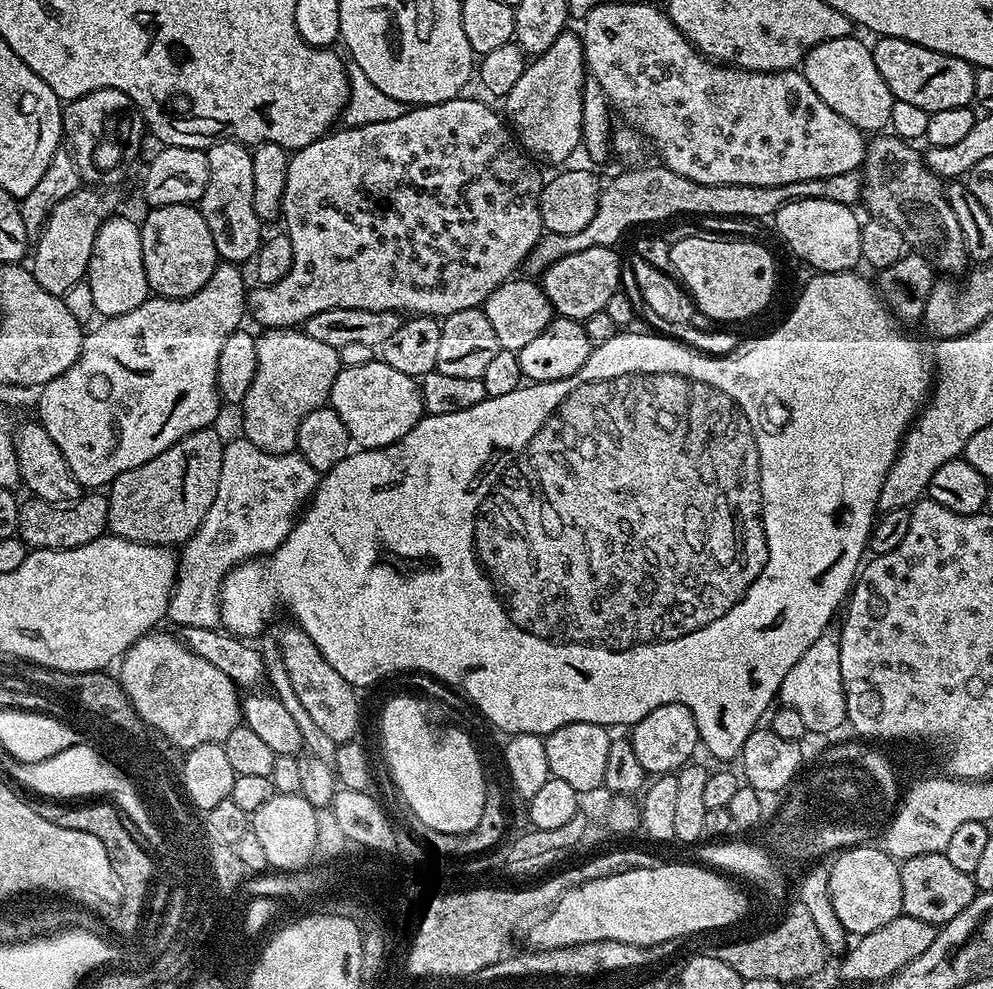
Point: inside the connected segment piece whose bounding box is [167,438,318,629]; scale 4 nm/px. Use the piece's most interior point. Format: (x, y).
(260, 496)

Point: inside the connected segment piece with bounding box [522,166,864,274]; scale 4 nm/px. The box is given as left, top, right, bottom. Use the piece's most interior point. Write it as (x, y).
(643, 195)

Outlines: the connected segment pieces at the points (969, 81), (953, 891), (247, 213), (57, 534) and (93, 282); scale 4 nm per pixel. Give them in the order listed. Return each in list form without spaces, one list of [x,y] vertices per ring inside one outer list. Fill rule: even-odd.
[[[881,36],[871,45],[874,66],[882,74],[886,86],[890,86],[893,101],[910,102],[928,112],[954,110],[957,106],[969,107],[975,101],[974,74],[976,68],[954,54],[942,54],[938,50],[926,50],[906,38]]]
[[[931,852],[918,854],[914,858],[900,864],[900,877],[902,878],[902,906],[903,915],[910,918],[922,918],[937,926],[950,923],[977,894],[975,879],[969,873],[958,870],[950,862],[944,852]]]
[[[221,138],[206,150],[210,178],[206,182],[206,190],[198,202],[202,218],[206,218],[206,227],[210,230],[210,238],[214,240],[217,257],[221,261],[247,265],[260,249],[262,221],[254,210],[254,162],[249,145],[240,144],[236,140]]]
[[[92,490],[81,495],[73,504],[47,504],[35,498],[25,499],[18,510],[18,535],[29,549],[49,548],[66,550],[86,546],[108,532],[108,498],[99,491]]]
[[[113,214],[98,230],[90,254],[86,279],[94,297],[94,309],[101,317],[130,314],[150,298],[146,266],[142,262],[140,224],[128,216]]]

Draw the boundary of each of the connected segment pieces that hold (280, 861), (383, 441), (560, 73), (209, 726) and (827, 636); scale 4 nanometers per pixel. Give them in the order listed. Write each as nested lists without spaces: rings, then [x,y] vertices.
[[[277,794],[271,796],[258,810],[250,814],[250,836],[257,840],[266,854],[268,868],[280,874],[296,874],[316,855],[315,835],[317,823],[315,821],[316,809],[306,798],[299,794]]]
[[[379,358],[362,366],[341,367],[338,378],[334,378],[330,406],[342,418],[348,437],[360,450],[390,446],[410,434],[426,414],[417,377],[402,374]]]
[[[572,30],[560,33],[550,49],[525,67],[517,85],[504,97],[504,112],[517,141],[529,155],[558,164],[568,159],[576,148],[579,149],[582,140],[583,84],[586,78],[583,39]]]
[[[153,630],[147,636],[138,638],[138,642],[131,644],[119,661],[118,681],[128,695],[129,702],[151,728],[167,738],[169,745],[176,747],[177,744],[180,750],[223,742],[226,734],[230,734],[230,730],[234,730],[242,720],[242,696],[236,684],[230,682],[230,678],[226,678],[218,666],[191,652],[179,635],[171,636],[168,632],[160,631]]]
[[[835,631],[824,632],[790,666],[790,674],[782,678],[779,703],[785,708],[793,708],[802,718],[805,729],[812,732],[836,732],[840,727],[845,727],[848,711],[846,710],[846,694],[842,682],[842,662],[840,661],[840,638]]]

